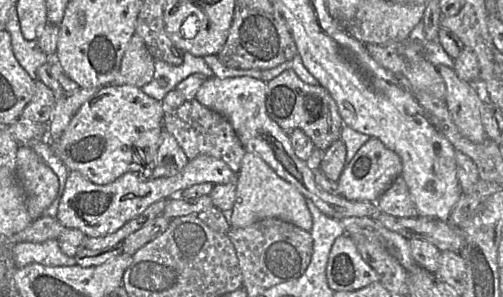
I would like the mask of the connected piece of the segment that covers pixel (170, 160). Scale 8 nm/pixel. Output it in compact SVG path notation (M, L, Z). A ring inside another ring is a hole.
M162 131L154 160L138 172L141 181L178 174L187 164L188 158L176 139L167 131Z

